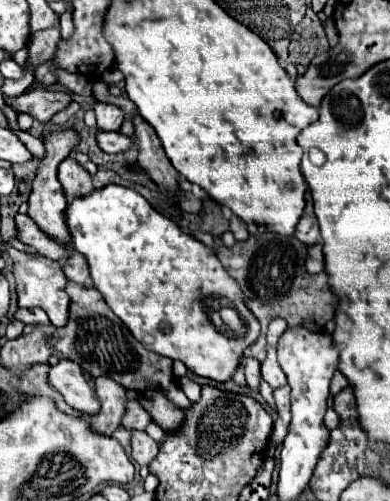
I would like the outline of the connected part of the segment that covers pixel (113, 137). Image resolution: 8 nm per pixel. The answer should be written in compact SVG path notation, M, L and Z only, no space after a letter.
M99 132L97 134L97 144L107 154L119 154L119 152L127 150L131 146L131 142L133 142L133 138L123 136L119 132Z

